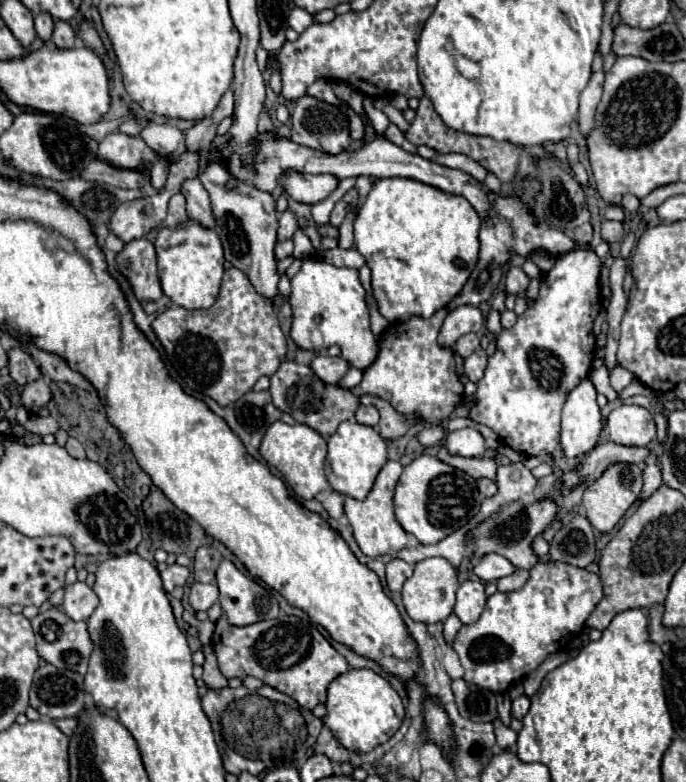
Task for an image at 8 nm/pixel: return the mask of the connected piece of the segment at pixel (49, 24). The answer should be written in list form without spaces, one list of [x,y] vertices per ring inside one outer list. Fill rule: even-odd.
[[[39,12],[35,16],[35,30],[43,42],[49,42],[51,34],[53,34],[53,18],[47,12]]]

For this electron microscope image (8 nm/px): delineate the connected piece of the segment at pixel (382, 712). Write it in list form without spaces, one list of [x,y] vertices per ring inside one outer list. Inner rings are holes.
[[[349,670],[337,676],[327,690],[327,714],[323,718],[325,728],[329,728],[337,742],[357,754],[371,752],[375,746],[387,742],[401,726],[405,718],[405,708],[399,694],[389,686],[389,682],[377,676],[373,670]]]

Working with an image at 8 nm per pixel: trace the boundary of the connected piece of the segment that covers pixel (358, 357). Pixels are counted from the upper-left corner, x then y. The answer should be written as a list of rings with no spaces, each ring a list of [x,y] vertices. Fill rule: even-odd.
[[[305,258],[301,270],[291,278],[291,338],[303,350],[327,350],[329,346],[337,344],[341,348],[341,358],[347,360],[351,366],[365,370],[377,358],[377,336],[373,336],[369,328],[369,310],[365,304],[365,290],[359,280],[359,272],[353,268],[337,268],[323,258]],[[321,336],[321,346],[315,346],[313,338]]]

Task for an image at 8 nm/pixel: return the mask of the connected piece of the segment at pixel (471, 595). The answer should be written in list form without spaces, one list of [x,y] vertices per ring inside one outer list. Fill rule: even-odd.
[[[465,580],[457,588],[457,602],[453,606],[453,614],[463,624],[473,624],[479,620],[483,608],[485,608],[485,582],[481,580]]]

